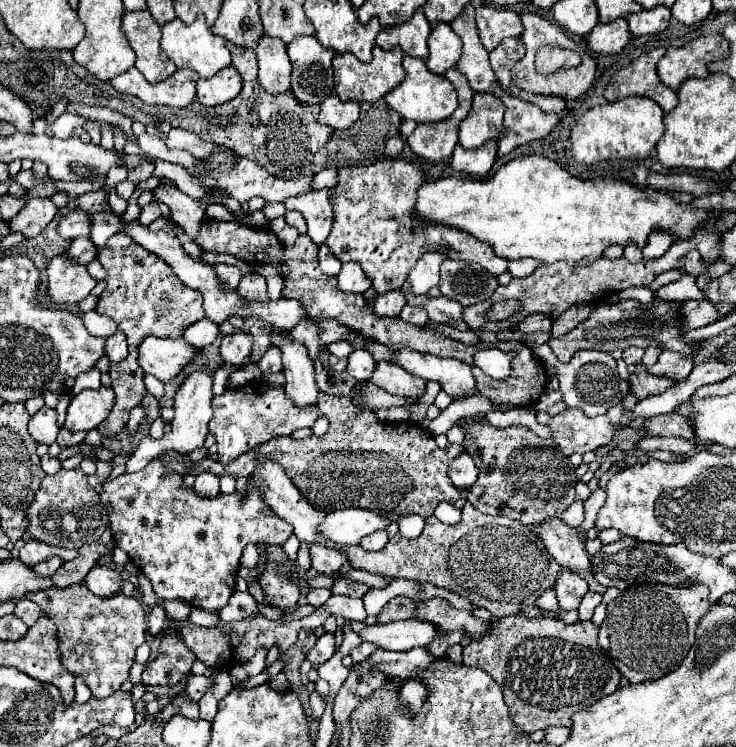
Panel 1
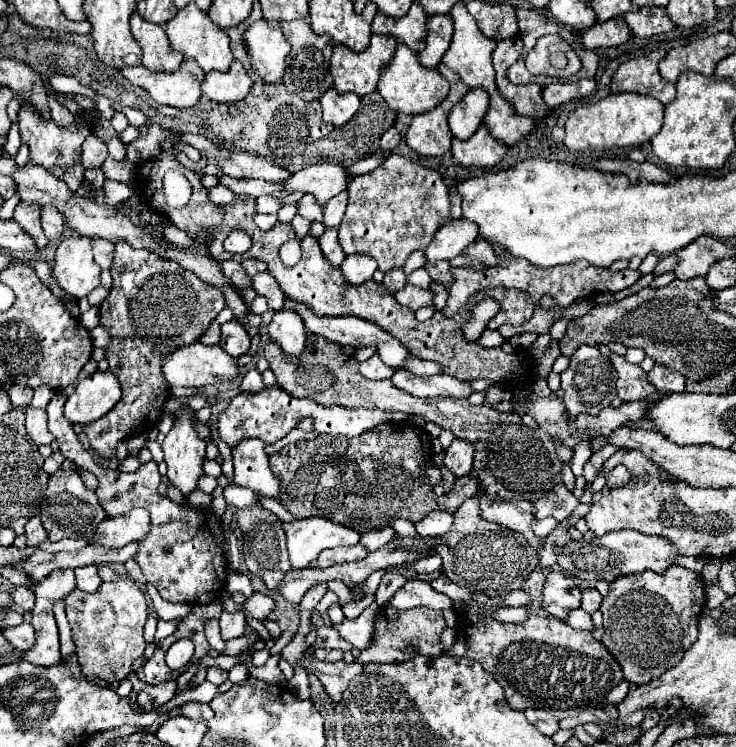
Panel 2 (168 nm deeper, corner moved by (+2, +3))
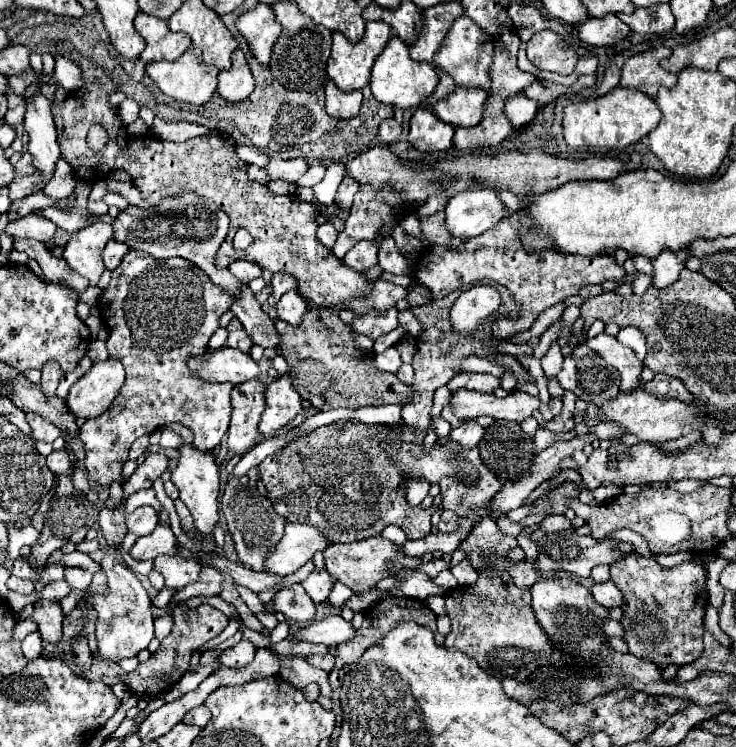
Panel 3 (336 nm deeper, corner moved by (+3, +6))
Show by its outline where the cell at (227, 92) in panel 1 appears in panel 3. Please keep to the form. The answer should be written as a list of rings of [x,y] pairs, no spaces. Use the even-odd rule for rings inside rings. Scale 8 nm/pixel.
[[[236,49],[232,53],[232,67],[228,71],[220,71],[218,75],[218,93],[226,101],[244,101],[254,91],[254,77],[244,59],[244,53]]]

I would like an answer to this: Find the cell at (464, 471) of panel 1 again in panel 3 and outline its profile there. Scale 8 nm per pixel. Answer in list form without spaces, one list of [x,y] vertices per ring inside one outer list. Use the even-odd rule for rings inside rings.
[[[464,421],[460,427],[452,429],[450,437],[452,437],[454,441],[458,441],[462,447],[472,449],[472,447],[476,447],[476,445],[480,443],[484,431],[486,431],[486,429],[484,429],[482,425],[478,425],[476,421]]]

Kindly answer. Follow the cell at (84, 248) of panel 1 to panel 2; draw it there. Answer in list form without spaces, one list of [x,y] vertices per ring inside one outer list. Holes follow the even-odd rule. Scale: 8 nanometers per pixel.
[[[91,238],[91,246],[93,246],[95,262],[101,268],[109,268],[111,260],[113,260],[113,244],[105,242],[105,238]]]

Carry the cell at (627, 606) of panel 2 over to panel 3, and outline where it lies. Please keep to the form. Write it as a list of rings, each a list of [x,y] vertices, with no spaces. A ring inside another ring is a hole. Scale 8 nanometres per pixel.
[[[626,555],[610,567],[612,581],[624,593],[624,639],[636,657],[652,659],[660,669],[668,665],[688,665],[702,655],[704,609],[708,607],[706,575],[700,563],[686,561],[672,569],[660,567],[654,559]]]

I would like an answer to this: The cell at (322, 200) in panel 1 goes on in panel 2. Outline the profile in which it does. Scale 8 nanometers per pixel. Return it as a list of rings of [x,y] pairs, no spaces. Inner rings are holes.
[[[341,192],[341,194],[333,196],[323,208],[323,224],[327,228],[337,228],[341,224],[345,206],[347,206],[347,192]]]

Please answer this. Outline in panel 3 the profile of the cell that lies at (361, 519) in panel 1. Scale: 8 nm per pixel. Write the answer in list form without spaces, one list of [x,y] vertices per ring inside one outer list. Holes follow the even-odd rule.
[[[286,523],[280,543],[270,549],[264,561],[264,573],[280,577],[292,575],[306,561],[310,561],[314,553],[324,551],[326,547],[328,539],[322,535],[318,527],[302,523]]]

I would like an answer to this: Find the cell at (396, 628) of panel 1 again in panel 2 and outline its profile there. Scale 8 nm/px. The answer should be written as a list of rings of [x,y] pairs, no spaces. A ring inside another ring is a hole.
[[[373,602],[371,606],[367,606],[359,618],[349,620],[345,618],[341,624],[333,626],[341,638],[345,638],[347,642],[351,642],[357,650],[365,650],[371,646],[373,642],[373,626],[377,620],[377,604]]]

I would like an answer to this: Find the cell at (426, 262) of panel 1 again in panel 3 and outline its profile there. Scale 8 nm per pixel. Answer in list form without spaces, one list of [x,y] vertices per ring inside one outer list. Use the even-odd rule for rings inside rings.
[[[464,191],[448,201],[446,225],[452,235],[476,237],[494,227],[508,213],[508,207],[494,191]]]

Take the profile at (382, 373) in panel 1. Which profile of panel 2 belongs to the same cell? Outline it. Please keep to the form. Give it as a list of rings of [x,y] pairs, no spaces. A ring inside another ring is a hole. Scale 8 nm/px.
[[[397,370],[391,378],[393,386],[399,390],[405,390],[413,396],[419,398],[429,398],[429,396],[451,396],[451,398],[467,398],[473,390],[469,382],[457,380],[447,374],[439,376],[415,376],[409,370]]]

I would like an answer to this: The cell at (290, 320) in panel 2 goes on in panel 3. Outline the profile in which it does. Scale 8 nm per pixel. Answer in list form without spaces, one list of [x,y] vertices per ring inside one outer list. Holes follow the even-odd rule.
[[[292,289],[292,291],[286,291],[284,295],[282,295],[282,299],[276,303],[276,311],[278,311],[278,317],[282,319],[282,321],[286,321],[286,323],[290,323],[290,325],[300,325],[300,321],[302,321],[302,315],[306,313],[306,301],[304,301],[304,297],[296,291],[296,289]]]

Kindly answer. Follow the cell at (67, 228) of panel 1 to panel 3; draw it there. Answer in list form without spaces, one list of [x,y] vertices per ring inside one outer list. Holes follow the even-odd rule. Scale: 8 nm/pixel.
[[[26,215],[22,219],[16,219],[12,223],[8,223],[6,227],[6,233],[12,237],[12,239],[36,239],[36,241],[48,241],[52,239],[56,231],[56,225],[40,215]]]

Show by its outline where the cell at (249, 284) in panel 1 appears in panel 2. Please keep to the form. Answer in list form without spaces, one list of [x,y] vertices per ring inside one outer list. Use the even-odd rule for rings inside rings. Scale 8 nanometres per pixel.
[[[259,272],[257,276],[253,276],[253,290],[257,294],[265,296],[271,302],[273,310],[279,310],[281,304],[283,304],[283,300],[285,300],[285,294],[281,292],[277,280],[269,272]]]

